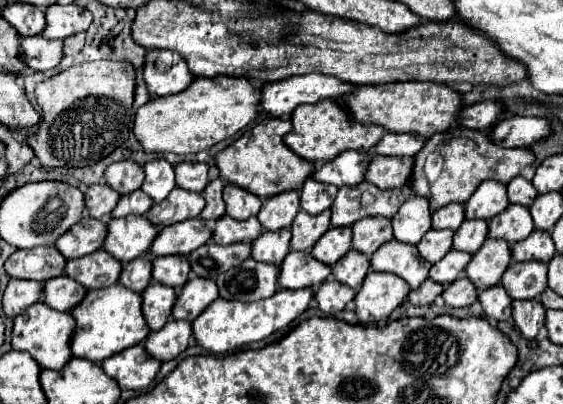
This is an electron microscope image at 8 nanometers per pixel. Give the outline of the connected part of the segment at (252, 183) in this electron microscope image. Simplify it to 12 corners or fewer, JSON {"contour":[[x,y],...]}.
{"contour":[[265,119],[215,155],[221,177],[263,199],[301,185],[313,163]]}

